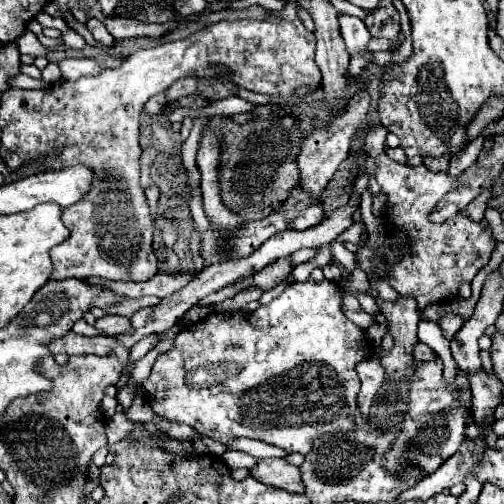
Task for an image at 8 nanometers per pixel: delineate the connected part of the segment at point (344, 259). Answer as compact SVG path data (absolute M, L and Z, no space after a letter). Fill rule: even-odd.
M333 241L331 243L332 254L335 259L340 262L349 272L355 268L355 254L345 248L343 243Z

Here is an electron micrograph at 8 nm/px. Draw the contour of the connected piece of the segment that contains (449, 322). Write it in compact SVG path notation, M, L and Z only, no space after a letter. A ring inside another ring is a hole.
M447 314L441 318L441 330L443 330L443 336L449 340L453 338L453 334L463 326L461 318L457 314Z

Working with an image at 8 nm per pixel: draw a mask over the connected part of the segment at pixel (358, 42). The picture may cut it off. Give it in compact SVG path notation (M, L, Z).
M339 16L339 26L341 26L341 34L347 46L347 52L353 54L365 54L367 52L367 44L373 38L365 26L363 20L355 18L355 16Z

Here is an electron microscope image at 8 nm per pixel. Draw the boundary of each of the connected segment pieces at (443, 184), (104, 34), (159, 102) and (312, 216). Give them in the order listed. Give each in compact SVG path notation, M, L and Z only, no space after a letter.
M371 124L367 132L367 152L377 162L375 180L381 186L381 192L387 196L385 220L387 230L393 238L399 240L401 258L397 262L385 262L387 276L385 282L395 288L401 296L413 296L417 308L423 310L431 304L449 302L457 298L461 282L471 282L473 276L489 262L491 252L495 250L495 238L487 218L475 222L467 214L457 212L441 224L433 224L429 216L441 198L449 194L457 176L449 172L431 172L425 164L405 166L385 154L385 134L387 130L381 124Z
M89 18L89 20L87 20L87 28L91 30L95 42L101 44L101 46L115 46L115 44L119 42L117 38L113 38L113 36L107 32L105 24L103 24L101 20L97 20L97 18Z
M163 91L151 97L144 105L143 111L151 115L159 114L165 102L166 102L165 91Z
M309 206L309 208L305 208L295 220L293 220L293 228L295 230L307 230L307 228L311 228L311 226L315 226L315 224L319 224L321 220L323 220L323 208L321 206Z

